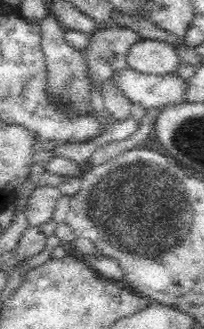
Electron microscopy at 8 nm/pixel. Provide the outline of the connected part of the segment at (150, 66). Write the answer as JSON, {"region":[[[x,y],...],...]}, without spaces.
{"region":[[[143,39],[129,48],[126,68],[145,75],[167,75],[181,66],[173,45],[158,40]]]}

